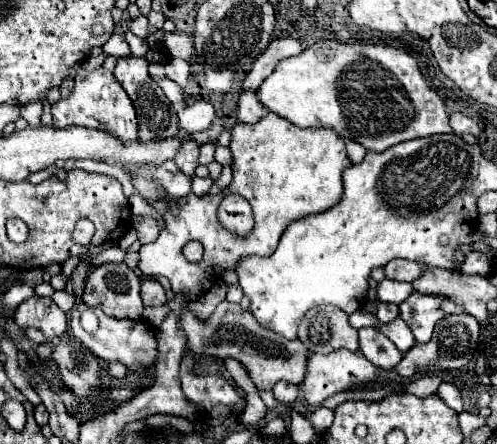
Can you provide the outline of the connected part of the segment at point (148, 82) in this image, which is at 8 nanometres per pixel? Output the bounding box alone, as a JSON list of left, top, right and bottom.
[115,57,179,141]

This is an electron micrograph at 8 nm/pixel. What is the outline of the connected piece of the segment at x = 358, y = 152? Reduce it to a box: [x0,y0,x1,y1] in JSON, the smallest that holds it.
[345,139,367,163]

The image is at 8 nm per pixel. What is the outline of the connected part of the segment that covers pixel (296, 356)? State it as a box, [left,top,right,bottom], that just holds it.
[179,301,309,391]

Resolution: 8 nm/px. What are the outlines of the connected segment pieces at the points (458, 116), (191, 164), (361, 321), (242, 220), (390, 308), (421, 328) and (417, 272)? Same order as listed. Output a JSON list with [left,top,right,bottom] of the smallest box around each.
[[449,113,481,137],[175,139,199,177],[349,309,375,329],[219,193,253,235],[377,301,399,323],[401,293,463,343],[385,259,427,281]]

